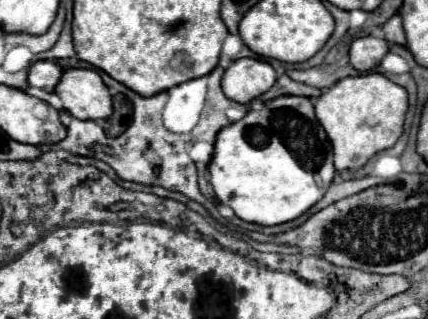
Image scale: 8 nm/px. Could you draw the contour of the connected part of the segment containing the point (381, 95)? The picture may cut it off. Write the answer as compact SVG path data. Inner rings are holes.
M364 73L338 79L332 87L322 91L314 109L332 143L336 171L358 169L374 153L388 149L398 141L408 109L408 95L404 87L392 83L382 73Z

